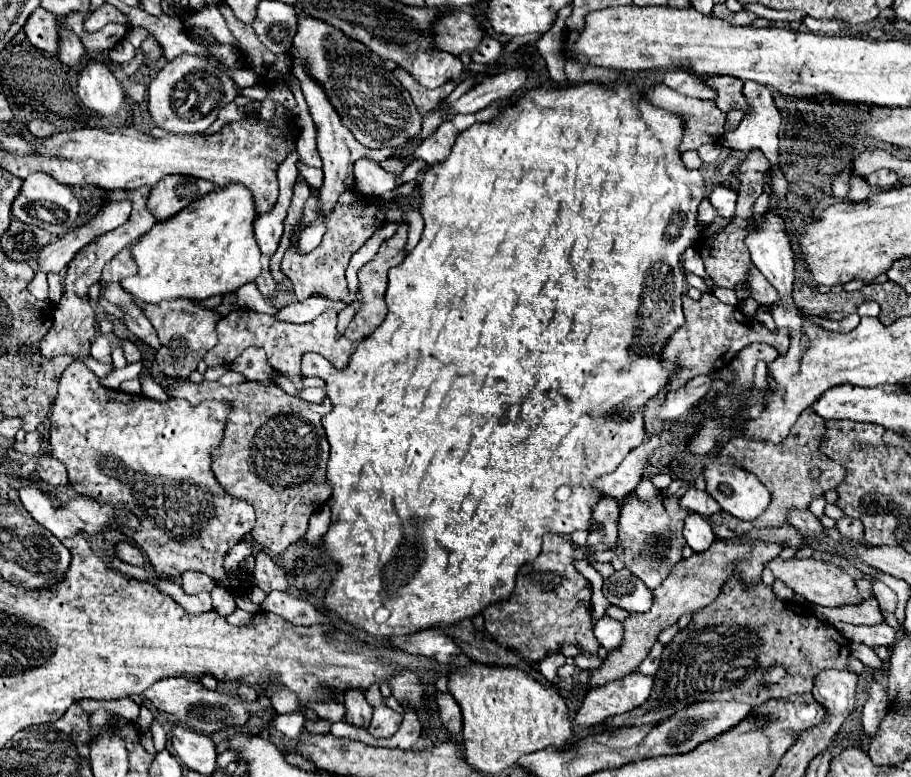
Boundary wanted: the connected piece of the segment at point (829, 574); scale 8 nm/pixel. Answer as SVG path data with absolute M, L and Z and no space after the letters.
M781 556L773 558L771 562L765 564L767 570L773 572L775 580L781 580L785 586L789 586L795 594L805 596L809 602L819 604L819 606L845 606L845 604L859 604L863 602L861 594L855 588L855 580L845 574L841 568L837 568L835 564L823 562L823 560L815 560L815 558L789 558L783 560Z

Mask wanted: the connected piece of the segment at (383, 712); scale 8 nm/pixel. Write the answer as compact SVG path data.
M373 684L365 693L366 699L373 707L371 726L369 726L369 734L377 736L377 738L389 738L399 730L401 724L401 714L397 714L395 710L391 710L383 702L379 686Z

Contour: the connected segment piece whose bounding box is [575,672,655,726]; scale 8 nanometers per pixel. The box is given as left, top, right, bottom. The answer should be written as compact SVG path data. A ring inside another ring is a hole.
M631 672L625 678L587 692L575 720L579 724L601 724L605 718L641 706L653 688L653 676Z

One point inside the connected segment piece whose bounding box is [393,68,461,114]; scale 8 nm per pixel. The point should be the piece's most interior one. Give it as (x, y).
(425, 99)

